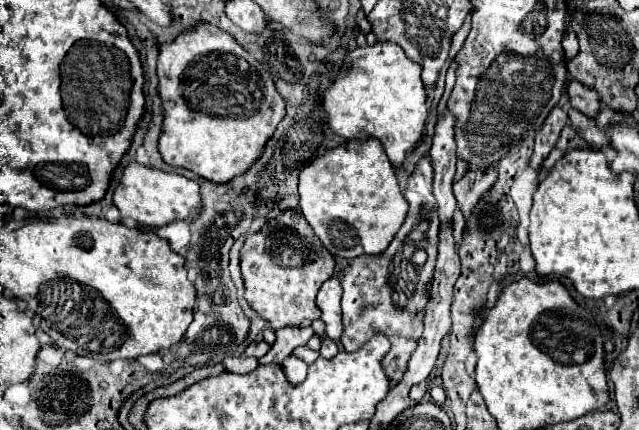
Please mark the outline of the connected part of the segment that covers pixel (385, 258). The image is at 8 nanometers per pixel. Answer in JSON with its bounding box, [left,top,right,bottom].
[340,156,438,382]

